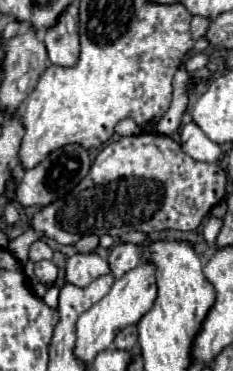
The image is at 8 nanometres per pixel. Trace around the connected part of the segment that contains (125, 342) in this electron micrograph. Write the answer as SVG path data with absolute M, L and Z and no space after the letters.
M128 326L128 328L124 328L124 330L116 336L116 340L114 340L114 348L130 352L130 350L136 346L136 342L138 342L136 326Z

